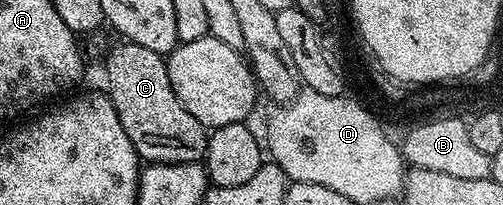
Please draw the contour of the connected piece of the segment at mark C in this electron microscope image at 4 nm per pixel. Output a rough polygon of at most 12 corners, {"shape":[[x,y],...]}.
{"shape":[[119,42],[105,94],[140,161],[198,164],[208,129],[164,56]]}

